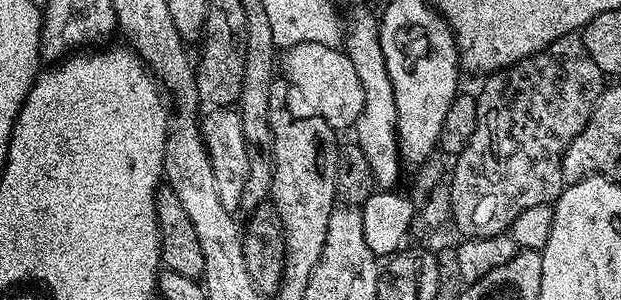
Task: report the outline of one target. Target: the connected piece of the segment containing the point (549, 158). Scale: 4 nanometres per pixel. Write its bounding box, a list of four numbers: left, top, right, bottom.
[449,33,605,238]

